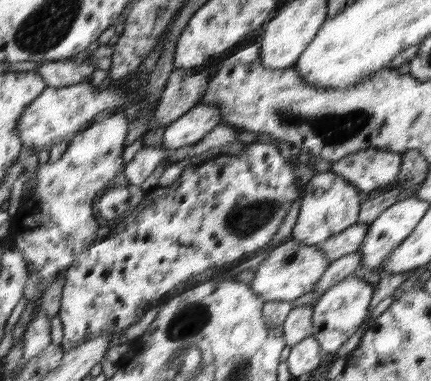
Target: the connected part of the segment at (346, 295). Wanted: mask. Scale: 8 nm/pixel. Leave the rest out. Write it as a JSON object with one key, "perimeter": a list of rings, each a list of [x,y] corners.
{"perimeter":[[[351,275],[333,285],[317,300],[315,307],[312,307],[313,335],[326,355],[335,355],[335,351],[359,329],[359,325],[365,323],[365,320],[369,317],[369,309],[371,309],[371,297],[375,297],[373,285]]]}

